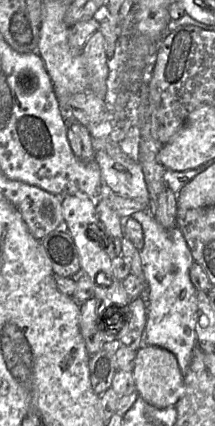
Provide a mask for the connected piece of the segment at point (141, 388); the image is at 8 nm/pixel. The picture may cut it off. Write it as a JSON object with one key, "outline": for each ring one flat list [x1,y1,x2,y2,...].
{"outline":[[142,345,137,351,132,373,139,396,156,408,174,406,184,393,184,374,176,356,167,349]]}

